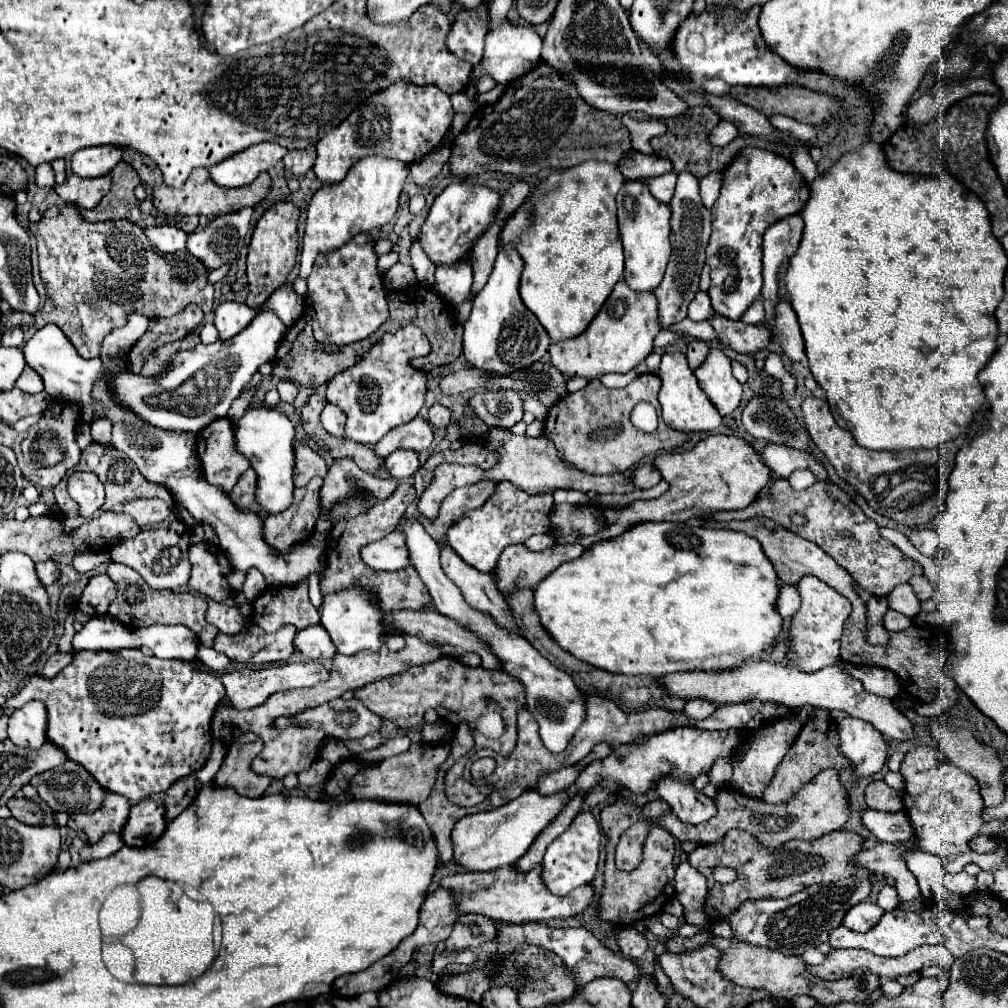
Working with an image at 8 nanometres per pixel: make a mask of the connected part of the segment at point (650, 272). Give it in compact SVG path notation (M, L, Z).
M629 180L617 194L617 216L619 216L621 242L625 250L623 280L635 292L653 292L663 280L667 262L671 258L669 206L663 206L663 202L655 200L639 180Z

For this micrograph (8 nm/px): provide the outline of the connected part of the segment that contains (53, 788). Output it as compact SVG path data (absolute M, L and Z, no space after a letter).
M69 760L65 764L61 764L59 768L53 768L53 770L39 774L39 776L33 776L31 784L35 788L39 788L39 798L53 812L71 812L71 814L85 812L85 814L91 814L101 806L101 800L105 794L105 790L95 782L95 778L91 778L91 774L83 766L79 766L77 762L69 762Z

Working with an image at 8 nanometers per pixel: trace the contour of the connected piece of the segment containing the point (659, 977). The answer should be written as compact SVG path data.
M657 960L654 961L654 977L657 982L658 990L662 995L675 992L669 978L662 971Z

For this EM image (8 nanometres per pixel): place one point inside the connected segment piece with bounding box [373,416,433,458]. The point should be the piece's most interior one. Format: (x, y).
(416, 435)

